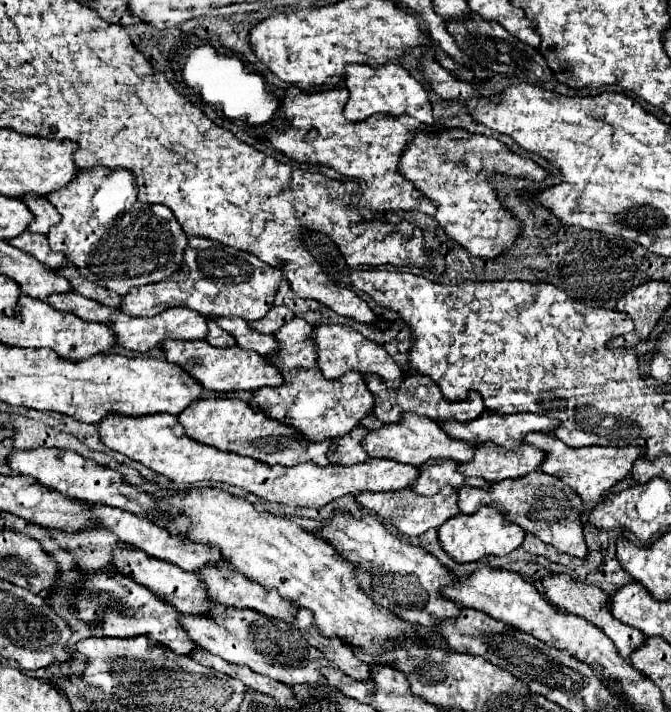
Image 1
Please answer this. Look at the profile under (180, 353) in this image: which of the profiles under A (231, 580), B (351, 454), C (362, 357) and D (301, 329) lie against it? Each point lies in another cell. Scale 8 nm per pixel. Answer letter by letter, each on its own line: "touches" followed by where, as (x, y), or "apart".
A: apart
B: apart
C: apart
D: touches (274, 364)

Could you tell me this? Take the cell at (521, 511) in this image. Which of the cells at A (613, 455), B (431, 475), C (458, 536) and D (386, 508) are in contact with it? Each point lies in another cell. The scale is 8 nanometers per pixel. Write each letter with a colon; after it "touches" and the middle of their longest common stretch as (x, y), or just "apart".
A: touches (564, 483)
B: touches (475, 487)
C: touches (500, 511)
D: touches (458, 500)

